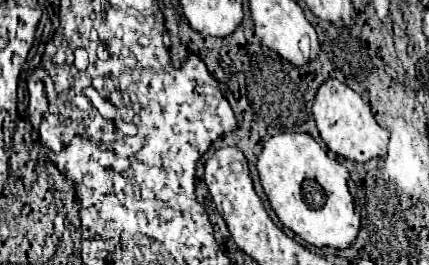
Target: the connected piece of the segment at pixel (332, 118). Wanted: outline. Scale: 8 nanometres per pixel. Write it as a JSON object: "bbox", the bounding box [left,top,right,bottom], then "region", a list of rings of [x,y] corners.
{"bbox":[312,80,390,162],"region":[[[328,80],[318,88],[314,98],[312,114],[316,118],[318,132],[326,142],[328,150],[334,154],[352,160],[352,162],[368,162],[372,158],[386,156],[386,146],[390,140],[390,132],[380,128],[370,112],[370,106],[346,84],[338,80]]]}

